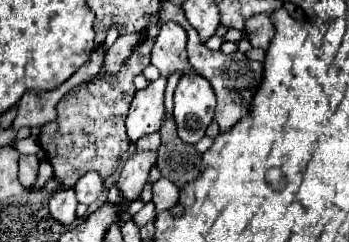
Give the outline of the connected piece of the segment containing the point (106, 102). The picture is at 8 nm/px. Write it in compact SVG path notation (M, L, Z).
M144 38L124 62L120 72L110 76L98 76L94 82L72 88L56 106L58 116L40 128L40 146L48 152L50 164L54 166L54 178L60 182L60 190L74 188L78 178L86 172L98 172L102 180L112 176L118 168L120 158L128 152L130 140L126 136L126 114L128 106L136 94L134 76L150 64L150 50L154 46L152 38Z

